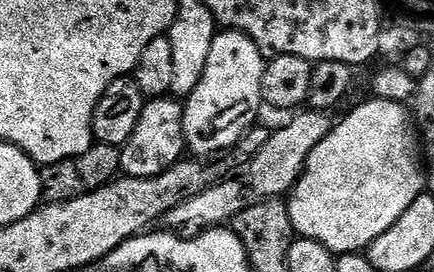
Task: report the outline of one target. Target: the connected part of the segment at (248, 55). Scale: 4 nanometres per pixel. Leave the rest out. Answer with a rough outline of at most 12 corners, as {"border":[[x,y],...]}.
{"border":[[217,32],[183,102],[184,143],[200,159],[257,124],[265,54]]}

